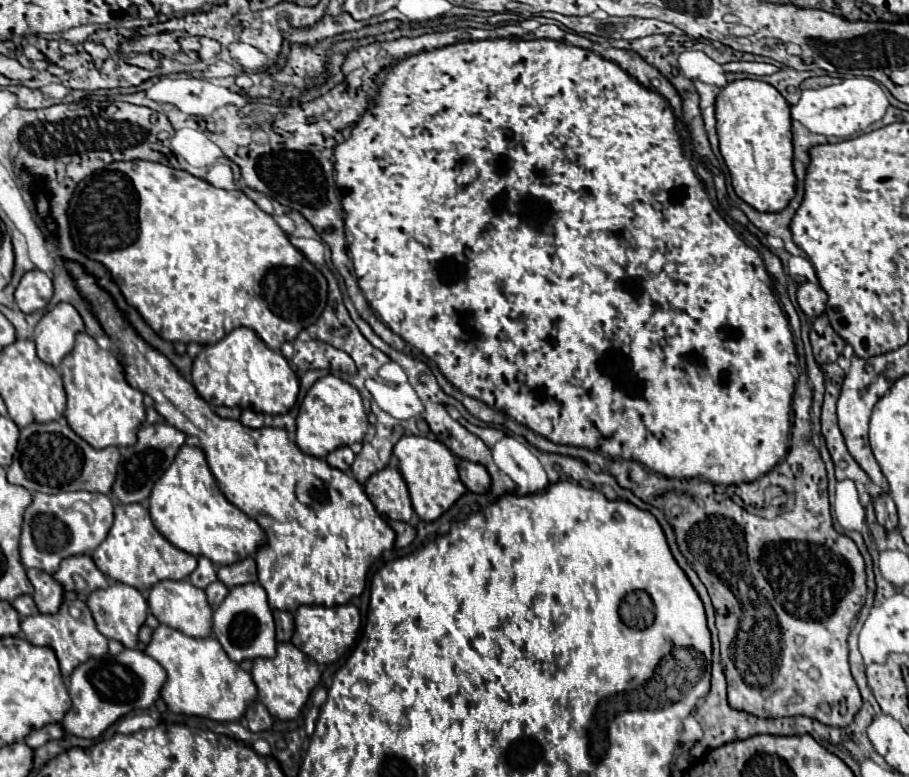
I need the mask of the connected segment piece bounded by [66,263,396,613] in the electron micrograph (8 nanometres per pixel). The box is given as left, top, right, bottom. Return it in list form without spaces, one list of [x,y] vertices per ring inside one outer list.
[[[66,263],[68,271],[74,277],[74,283],[82,297],[86,299],[88,307],[94,311],[110,339],[118,345],[118,349],[124,355],[124,371],[136,389],[148,393],[154,399],[156,411],[176,429],[180,429],[186,435],[198,437],[200,449],[204,451],[210,471],[218,481],[220,491],[224,497],[234,503],[242,513],[246,513],[250,519],[254,519],[266,533],[268,545],[260,547],[256,553],[256,565],[258,565],[258,579],[260,585],[268,593],[268,603],[272,609],[290,611],[294,613],[302,605],[324,605],[324,607],[338,607],[350,603],[354,597],[358,597],[366,587],[366,573],[370,565],[388,549],[394,547],[396,535],[386,525],[386,521],[378,515],[370,499],[366,497],[364,487],[350,475],[346,475],[340,469],[330,467],[324,459],[306,455],[298,449],[296,443],[288,439],[288,433],[284,429],[250,429],[244,427],[240,421],[234,419],[220,419],[212,407],[196,393],[192,383],[188,383],[174,365],[156,349],[146,345],[136,331],[124,323],[122,313],[114,305],[108,293],[104,293],[94,277],[88,277],[80,265]]]

